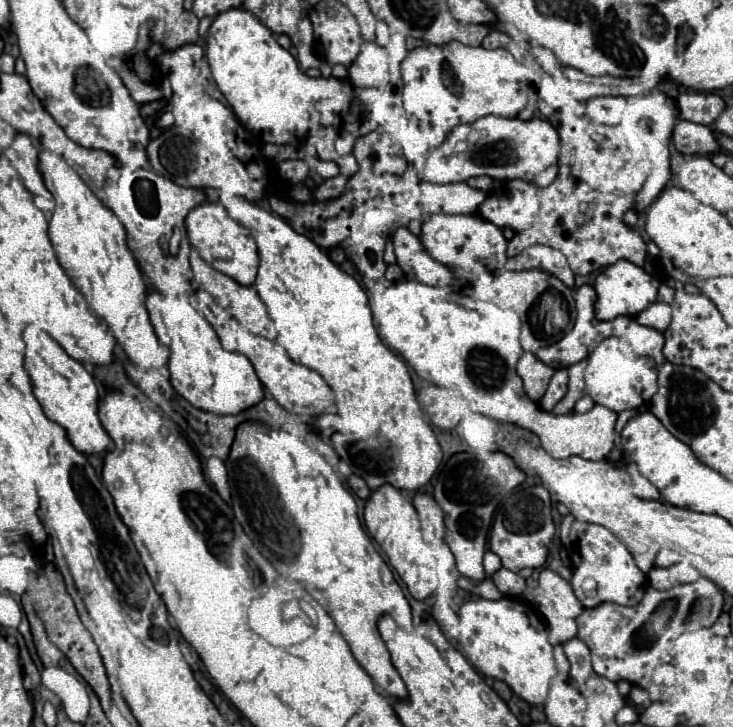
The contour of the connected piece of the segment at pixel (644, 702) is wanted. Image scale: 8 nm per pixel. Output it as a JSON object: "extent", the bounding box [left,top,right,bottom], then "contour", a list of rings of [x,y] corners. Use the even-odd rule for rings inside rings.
{"extent":[629,687,651,707],"contour":[[[633,687],[631,693],[629,693],[629,701],[637,707],[649,707],[651,705],[651,699],[649,699],[649,693],[641,687]]]}

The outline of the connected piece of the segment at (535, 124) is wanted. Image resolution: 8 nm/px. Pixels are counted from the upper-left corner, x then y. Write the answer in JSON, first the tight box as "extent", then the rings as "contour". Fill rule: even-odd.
{"extent":[411,115,561,183],"contour":[[[487,115],[469,125],[457,125],[449,137],[435,149],[415,152],[411,168],[418,178],[429,183],[461,183],[469,177],[487,175],[491,179],[523,179],[533,181],[537,173],[557,163],[561,151],[559,135],[547,119],[535,117],[531,121],[505,119]]]}

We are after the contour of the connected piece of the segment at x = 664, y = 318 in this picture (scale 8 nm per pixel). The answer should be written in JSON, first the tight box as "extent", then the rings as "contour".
{"extent":[635,301,671,333],"contour":[[[655,301],[643,313],[639,313],[635,319],[639,325],[651,327],[651,329],[657,329],[663,333],[671,323],[671,305]]]}

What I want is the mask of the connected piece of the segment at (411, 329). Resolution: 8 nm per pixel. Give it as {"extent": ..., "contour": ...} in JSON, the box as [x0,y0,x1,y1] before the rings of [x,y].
{"extent":[363,281,615,461],"contour":[[[380,281],[375,289],[363,291],[369,299],[373,325],[383,343],[401,353],[421,377],[411,370],[416,395],[425,385],[433,385],[431,383],[455,389],[477,413],[537,433],[543,449],[555,459],[579,455],[583,459],[601,461],[609,457],[615,439],[615,411],[595,405],[583,415],[553,415],[541,411],[523,391],[523,381],[515,373],[515,365],[523,355],[519,345],[521,321],[515,311],[473,299],[457,285],[429,287],[417,281],[390,284]]]}

